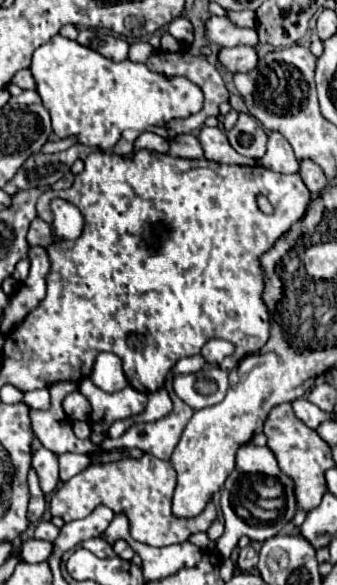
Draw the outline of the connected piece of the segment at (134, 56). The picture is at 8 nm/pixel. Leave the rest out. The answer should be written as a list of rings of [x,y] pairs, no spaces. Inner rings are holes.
[[[138,41],[138,43],[132,43],[130,45],[130,53],[128,53],[128,59],[130,61],[136,61],[136,63],[146,63],[146,59],[152,55],[152,45],[146,43],[146,41]]]

